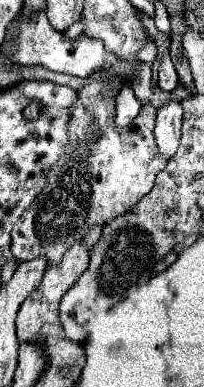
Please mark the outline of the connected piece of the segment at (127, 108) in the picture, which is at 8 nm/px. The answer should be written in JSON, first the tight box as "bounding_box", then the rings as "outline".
{"bounding_box":[117,90,140,127],"outline":[[[128,90],[128,96],[120,94],[120,105],[118,104],[119,115],[117,115],[117,125],[127,127],[133,123],[140,110],[140,103],[132,90]]]}

